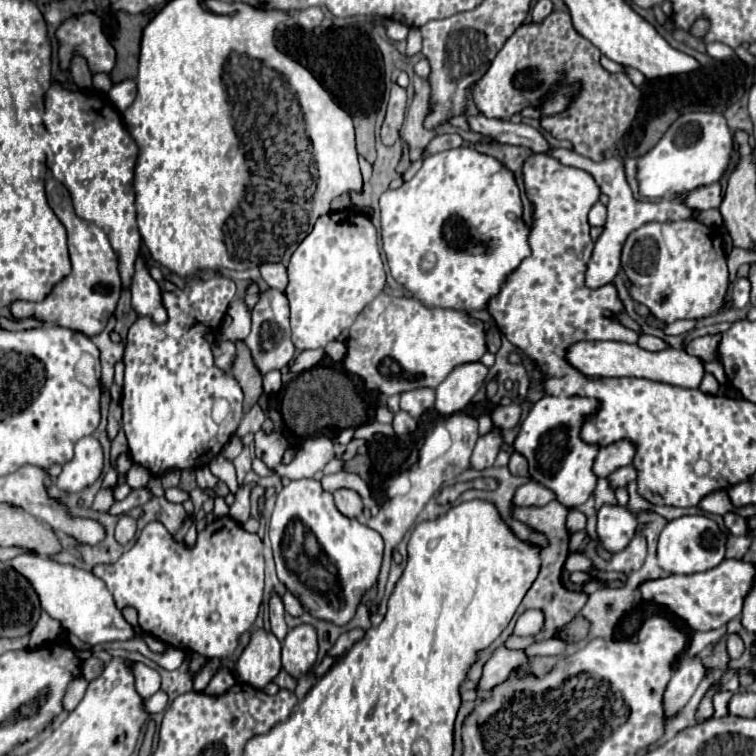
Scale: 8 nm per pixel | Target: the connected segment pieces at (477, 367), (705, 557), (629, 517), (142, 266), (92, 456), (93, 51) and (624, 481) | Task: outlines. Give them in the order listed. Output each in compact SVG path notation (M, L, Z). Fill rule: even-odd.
M480 361L458 365L436 389L436 411L440 415L462 411L480 389L486 375L488 367Z
M684 515L674 521L670 521L658 539L658 563L668 573L682 573L692 575L700 571L708 571L722 563L726 555L726 541L728 533L718 527L716 521L712 521L706 515Z
M602 505L598 511L598 537L606 551L622 551L638 527L636 515L622 505Z
M138 255L136 265L134 265L134 277L132 277L132 307L138 315L150 315L154 323L164 323L166 321L166 311L160 301L160 287L158 283L150 277L146 263L142 255Z
M94 435L82 437L74 445L74 459L62 467L58 487L64 493L78 493L100 477L102 467L104 467L104 455L98 439Z
M86 13L80 17L72 17L62 23L56 31L60 41L60 65L68 69L70 57L80 53L92 73L110 73L114 67L114 47L108 43L106 35L102 33L102 21L94 13Z
M630 465L630 467L620 467L618 471L614 471L614 473L608 477L608 481L610 481L612 489L616 489L616 487L624 487L624 485L628 485L630 481L634 481L636 475L638 475L638 471L636 471L632 465Z

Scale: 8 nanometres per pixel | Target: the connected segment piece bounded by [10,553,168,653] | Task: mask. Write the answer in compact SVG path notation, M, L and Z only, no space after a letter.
M20 553L10 561L10 565L32 583L34 591L40 597L42 609L50 617L58 619L62 623L62 627L66 631L74 633L78 639L82 639L90 645L142 639L154 653L164 653L168 649L166 643L162 643L160 639L156 639L148 633L136 631L118 611L118 607L116 607L110 591L102 583L102 579L98 579L90 571L84 571L84 569L78 569L72 565L64 565L50 557L42 557L42 555L34 555L34 553Z

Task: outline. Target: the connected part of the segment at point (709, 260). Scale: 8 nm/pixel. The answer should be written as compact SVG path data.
M696 219L668 223L668 227L674 231L676 243L666 239L668 237L668 235L664 235L666 227L656 221L644 223L640 229L632 231L628 235L628 239L622 247L622 269L632 283L630 297L636 303L646 305L650 309L650 313L664 323L674 323L678 319L706 319L706 317L714 317L718 313L732 309L732 303L726 301L730 279L728 279L728 267L726 267L726 259L724 259L726 253L724 253L720 233L714 227L708 227Z

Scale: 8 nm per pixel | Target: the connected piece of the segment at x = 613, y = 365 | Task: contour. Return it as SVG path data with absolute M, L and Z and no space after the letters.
M578 341L566 349L566 361L584 375L598 375L598 377L644 377L650 381L662 381L678 387L698 387L704 377L704 367L698 357L690 357L686 351L678 349L664 349L664 351L644 351L638 345L622 343L622 341Z

